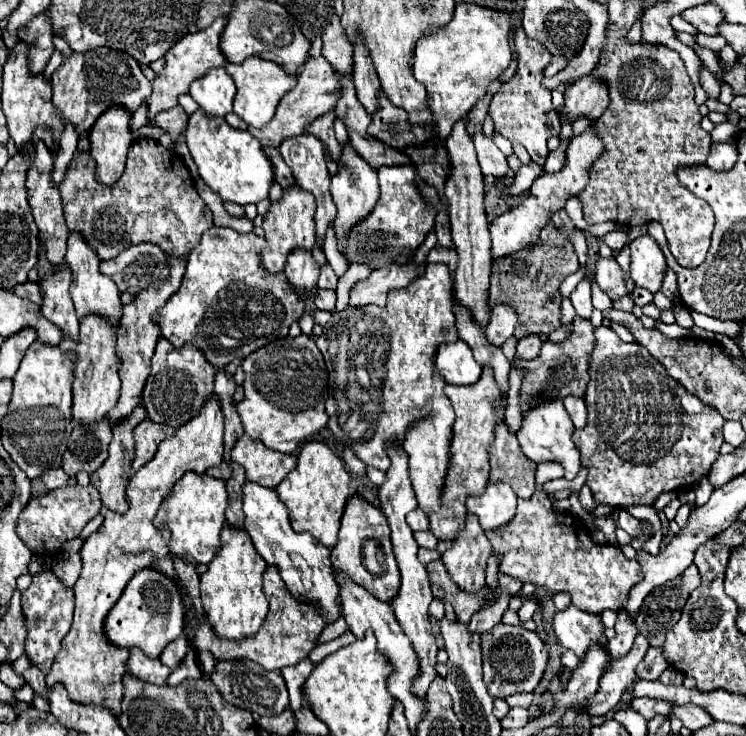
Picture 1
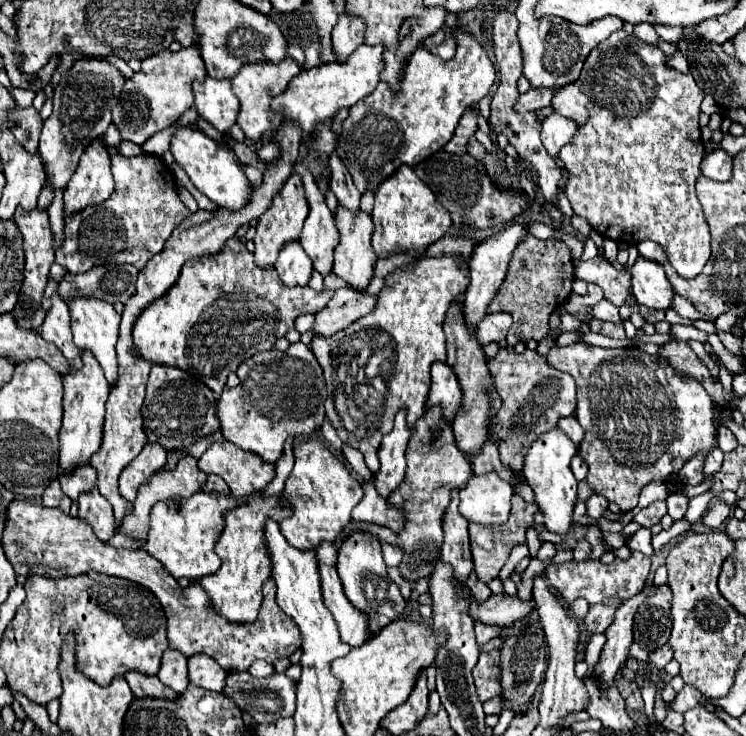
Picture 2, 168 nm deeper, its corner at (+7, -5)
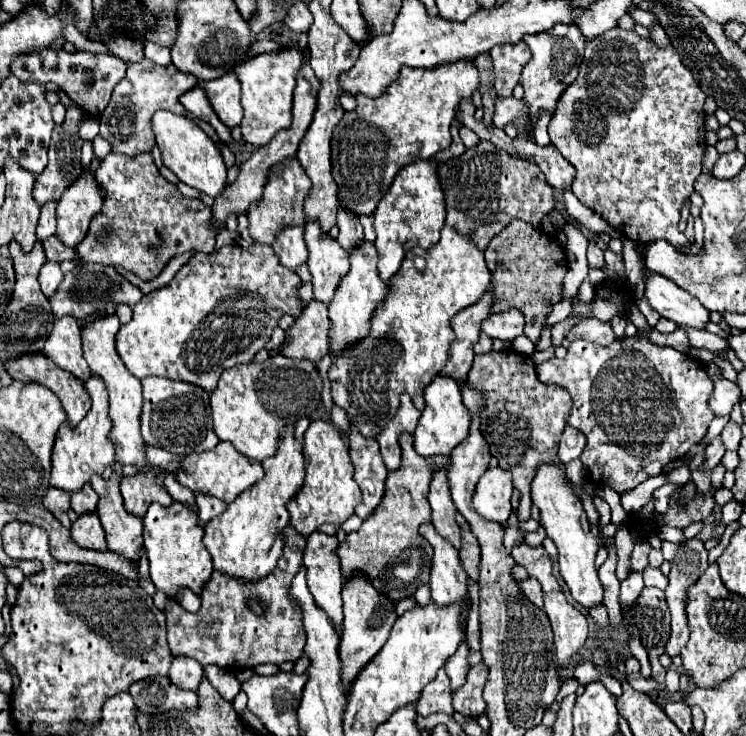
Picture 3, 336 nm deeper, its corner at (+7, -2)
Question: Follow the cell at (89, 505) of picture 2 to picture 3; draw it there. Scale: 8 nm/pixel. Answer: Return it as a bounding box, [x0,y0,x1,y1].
[71,511,105,549]

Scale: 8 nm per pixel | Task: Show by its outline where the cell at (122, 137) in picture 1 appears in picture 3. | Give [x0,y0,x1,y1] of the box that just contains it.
[57,169,103,247]

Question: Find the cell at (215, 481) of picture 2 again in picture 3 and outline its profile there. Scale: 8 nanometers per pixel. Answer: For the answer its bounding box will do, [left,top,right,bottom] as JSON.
[195,493,227,523]

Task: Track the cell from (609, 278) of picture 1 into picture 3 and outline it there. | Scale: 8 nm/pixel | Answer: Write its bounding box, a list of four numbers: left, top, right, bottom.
[587,241,605,269]

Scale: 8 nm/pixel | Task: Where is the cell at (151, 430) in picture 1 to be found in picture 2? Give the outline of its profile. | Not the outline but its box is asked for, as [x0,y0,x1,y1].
[119,444,167,502]

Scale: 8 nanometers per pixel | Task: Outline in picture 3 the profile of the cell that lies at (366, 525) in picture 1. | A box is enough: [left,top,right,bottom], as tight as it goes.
[339,573,397,691]

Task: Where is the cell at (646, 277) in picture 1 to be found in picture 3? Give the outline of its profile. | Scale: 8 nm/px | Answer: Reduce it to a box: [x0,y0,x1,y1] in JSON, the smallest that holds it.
[645,273,709,329]

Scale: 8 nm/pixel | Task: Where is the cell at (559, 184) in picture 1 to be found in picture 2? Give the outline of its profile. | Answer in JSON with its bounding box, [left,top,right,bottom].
[465,224,527,330]

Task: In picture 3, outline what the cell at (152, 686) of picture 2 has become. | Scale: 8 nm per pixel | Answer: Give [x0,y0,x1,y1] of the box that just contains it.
[129,677,197,713]

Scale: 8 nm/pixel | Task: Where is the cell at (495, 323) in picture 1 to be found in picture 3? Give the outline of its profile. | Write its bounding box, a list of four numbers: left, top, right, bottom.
[481,309,523,341]

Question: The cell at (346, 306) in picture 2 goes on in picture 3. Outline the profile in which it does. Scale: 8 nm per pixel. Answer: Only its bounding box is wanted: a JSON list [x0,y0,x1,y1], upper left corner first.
[283,301,329,361]

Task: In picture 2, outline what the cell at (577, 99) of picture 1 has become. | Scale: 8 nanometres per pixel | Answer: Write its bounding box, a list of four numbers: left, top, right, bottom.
[541,112,577,158]

